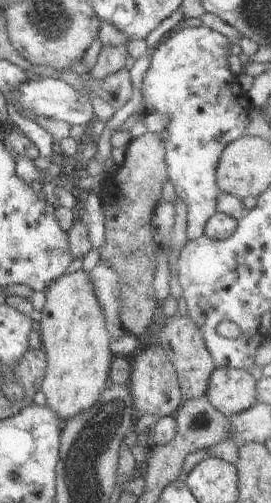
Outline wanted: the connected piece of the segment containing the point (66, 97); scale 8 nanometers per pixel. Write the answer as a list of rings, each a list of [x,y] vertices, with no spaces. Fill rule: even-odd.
[[[42,78],[40,81],[27,80],[20,87],[20,94],[16,99],[17,112],[25,118],[31,120],[32,116],[48,117],[56,119],[57,121],[64,121],[70,127],[74,125],[86,125],[91,123],[91,120],[96,120],[95,110],[93,109],[93,102],[85,96],[80,94],[63,80],[54,80],[53,78]]]

